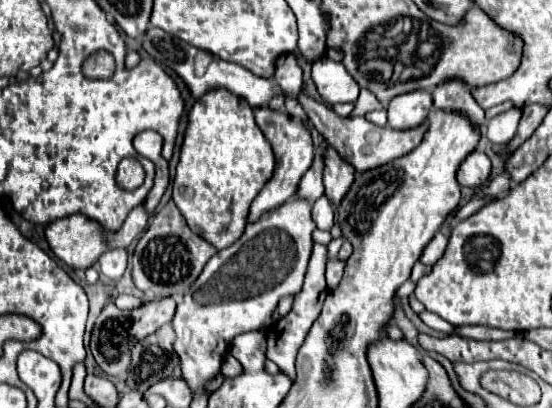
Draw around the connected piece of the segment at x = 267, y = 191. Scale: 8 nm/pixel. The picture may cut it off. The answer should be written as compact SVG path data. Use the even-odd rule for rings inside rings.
M258 106L254 108L254 116L256 116L256 124L260 126L260 130L264 132L264 136L268 138L268 142L272 144L272 150L276 152L276 172L272 176L272 180L260 190L260 194L256 196L256 200L250 206L250 218L248 222L260 218L264 212L288 202L300 184L300 178L304 176L304 172L310 168L312 158L314 158L314 146L312 146L312 136L306 128L304 122L300 122L298 118L288 116L282 110L272 110L270 106Z

